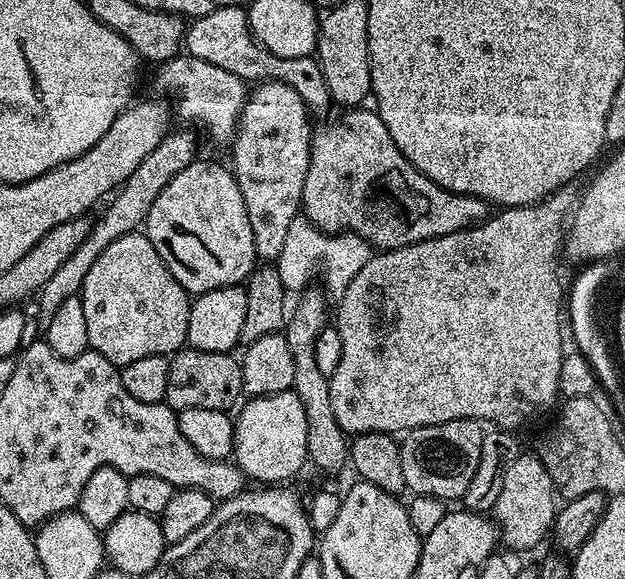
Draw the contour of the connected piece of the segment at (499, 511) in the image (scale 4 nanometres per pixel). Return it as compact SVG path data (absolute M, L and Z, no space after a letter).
M524 451L518 459L514 459L514 463L510 463L506 479L502 479L502 491L498 494L494 510L494 524L499 540L503 544L505 541L512 549L532 549L543 537L549 536L552 523L556 520L558 504L556 505L557 482L553 470L551 473L548 469L551 468L535 452Z

